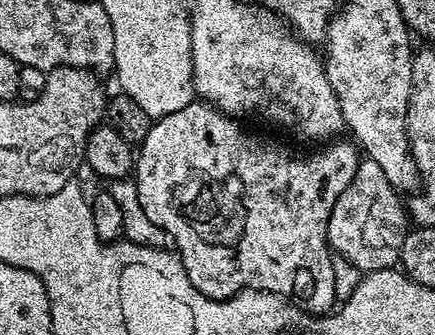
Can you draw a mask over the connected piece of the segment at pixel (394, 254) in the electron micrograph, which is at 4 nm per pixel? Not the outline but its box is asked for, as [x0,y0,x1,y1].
[329,158,411,273]

